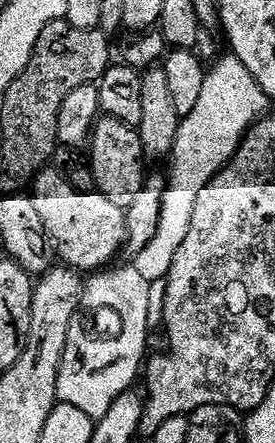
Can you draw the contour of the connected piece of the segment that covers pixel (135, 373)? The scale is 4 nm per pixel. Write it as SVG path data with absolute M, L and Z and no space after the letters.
M126 264L119 270L115 268L106 268L101 272L95 273L94 278L85 283L82 299L78 305L78 312L76 315L76 321L70 326L68 332L68 340L66 341L66 347L64 348L64 356L62 357L62 363L60 364L60 372L58 373L58 400L59 403L71 406L72 408L80 408L80 412L84 412L88 417L95 420L99 420L108 414L108 410L112 404L115 404L118 397L122 393L129 391L134 386L133 382L140 378L140 371L144 366L144 359L146 354L146 329L150 326L150 290L152 290L152 283L148 280L144 280L144 276L140 276L140 272L136 272L136 268L132 264Z

